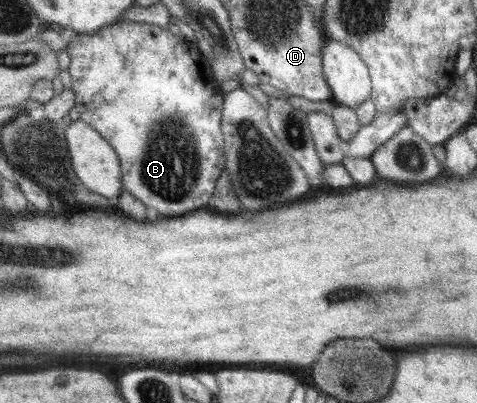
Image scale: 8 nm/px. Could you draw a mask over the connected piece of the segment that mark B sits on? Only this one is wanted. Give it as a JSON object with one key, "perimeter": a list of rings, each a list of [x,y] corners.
{"perimeter":[[[118,22],[109,27],[101,28],[91,34],[73,33],[66,46],[70,62],[66,70],[70,74],[71,87],[74,94],[74,107],[79,119],[94,128],[112,146],[118,156],[121,170],[122,190],[135,196],[145,209],[152,214],[163,217],[177,217],[199,208],[206,208],[215,188],[215,182],[225,164],[224,142],[222,139],[220,120],[222,100],[219,83],[211,74],[210,63],[197,50],[195,42],[186,41],[179,34],[172,34],[167,29],[145,22]]]}

